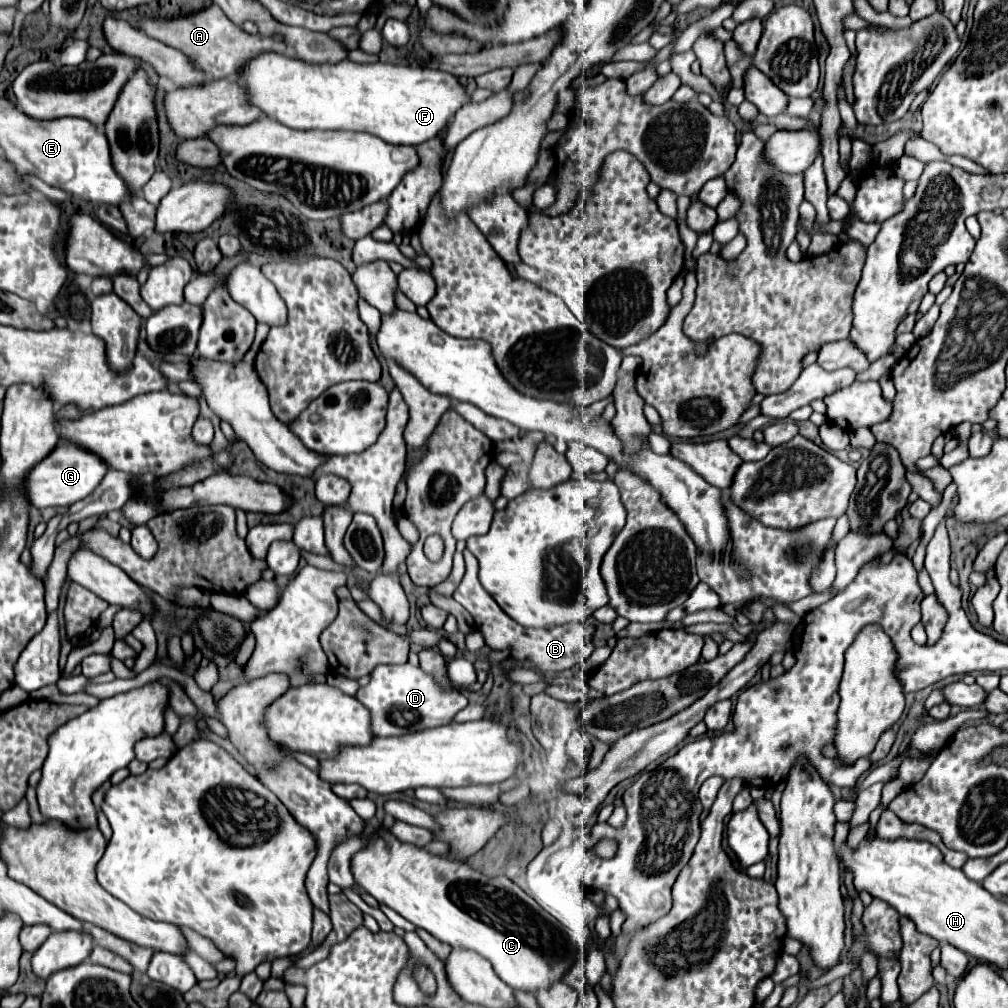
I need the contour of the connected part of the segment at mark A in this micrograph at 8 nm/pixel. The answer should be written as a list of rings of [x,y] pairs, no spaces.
[[[213,4],[203,12],[197,12],[187,18],[179,20],[169,20],[169,22],[157,22],[157,20],[143,20],[143,30],[145,34],[161,40],[167,46],[173,46],[181,52],[185,52],[189,58],[199,64],[207,74],[211,74],[215,80],[221,78],[239,78],[241,70],[247,66],[247,62],[263,52],[277,52],[277,54],[287,54],[287,46],[279,40],[271,40],[263,34],[247,34],[243,28],[233,24],[225,12]]]

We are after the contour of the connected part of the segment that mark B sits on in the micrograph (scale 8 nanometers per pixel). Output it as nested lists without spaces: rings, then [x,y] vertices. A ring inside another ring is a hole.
[[[463,552],[465,554],[465,564],[467,564],[467,572],[461,580],[461,584],[457,586],[453,598],[473,616],[475,620],[475,628],[483,634],[485,644],[493,650],[511,650],[511,656],[517,660],[531,660],[543,674],[555,674],[561,670],[569,670],[575,664],[583,662],[593,650],[593,636],[595,636],[595,626],[588,621],[585,622],[569,622],[563,626],[553,626],[553,628],[525,628],[521,624],[517,624],[515,620],[511,620],[511,616],[507,616],[499,604],[493,600],[493,596],[483,590],[483,586],[479,584],[479,568],[477,568],[477,560],[475,556],[471,556],[471,552]]]

